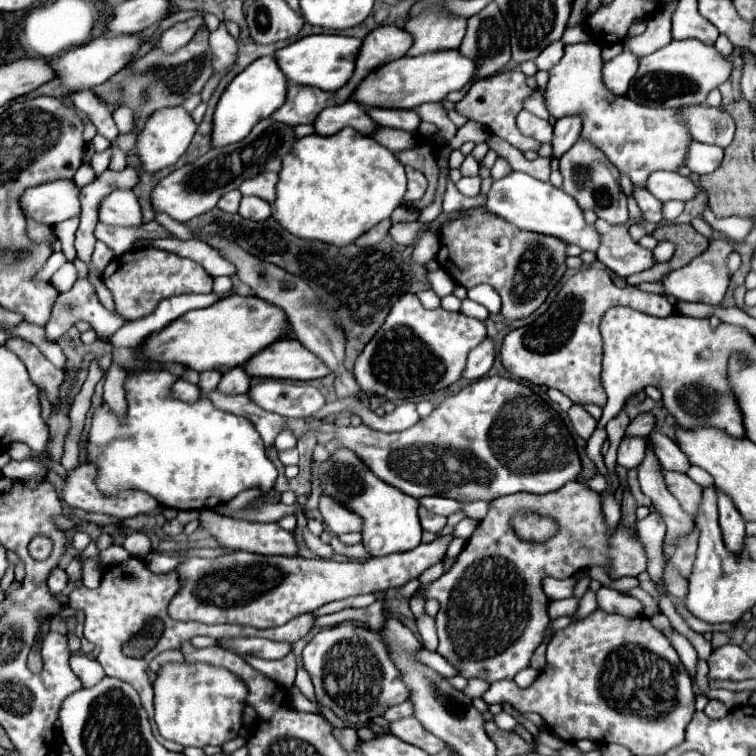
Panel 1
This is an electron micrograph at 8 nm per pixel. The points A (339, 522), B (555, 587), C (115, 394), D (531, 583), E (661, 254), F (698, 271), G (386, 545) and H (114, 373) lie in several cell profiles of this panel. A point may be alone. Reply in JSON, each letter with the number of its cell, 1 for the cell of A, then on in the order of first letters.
{"A":1,"B":2,"C":3,"D":4,"E":5,"F":6,"G":7,"H":3}

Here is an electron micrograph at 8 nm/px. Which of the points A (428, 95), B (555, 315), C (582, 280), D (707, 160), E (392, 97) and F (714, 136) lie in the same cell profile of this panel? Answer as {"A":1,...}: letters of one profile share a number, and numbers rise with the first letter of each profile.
{"A":1,"B":2,"C":2,"D":3,"E":1,"F":4}

